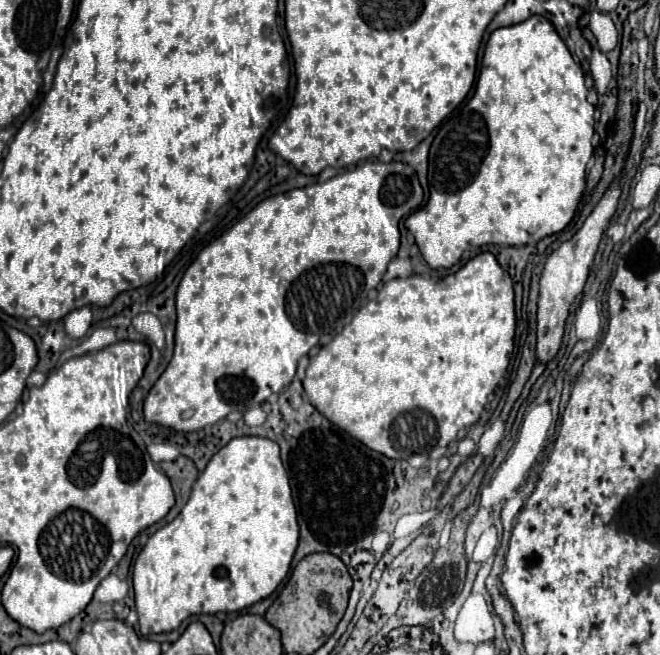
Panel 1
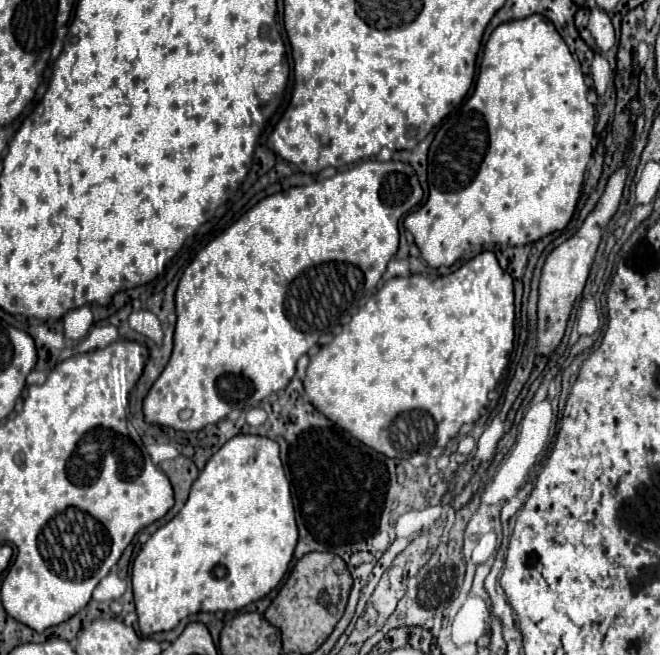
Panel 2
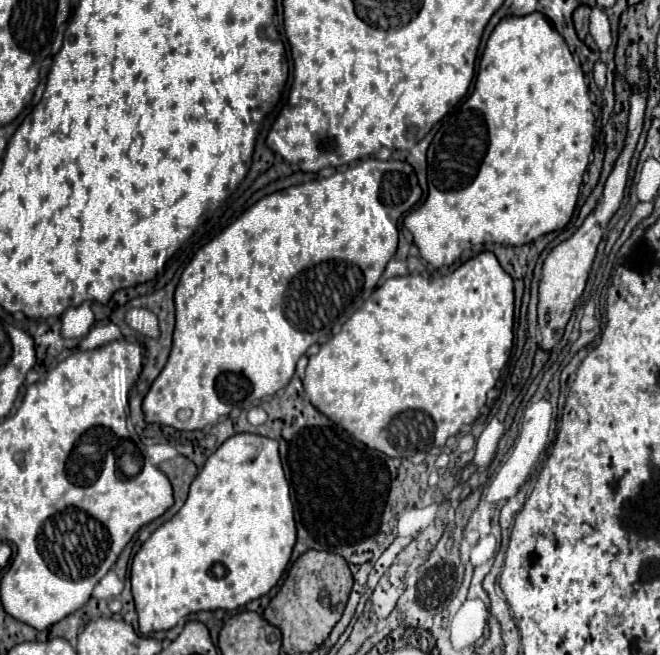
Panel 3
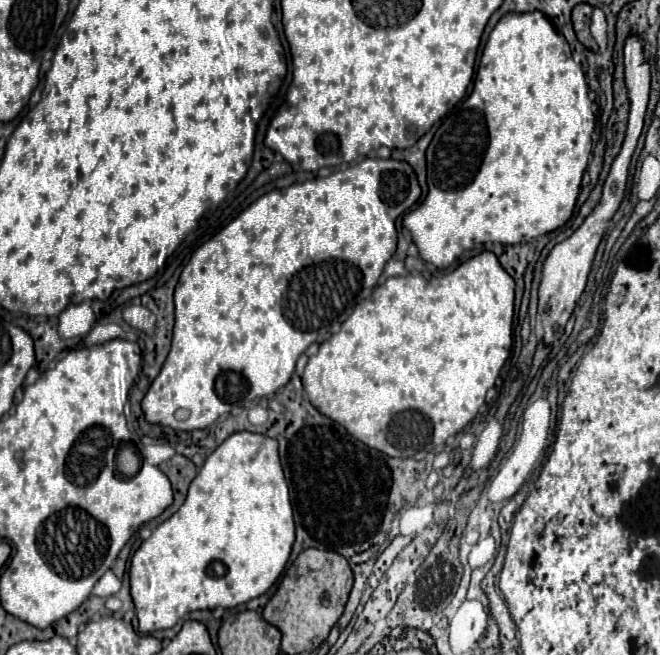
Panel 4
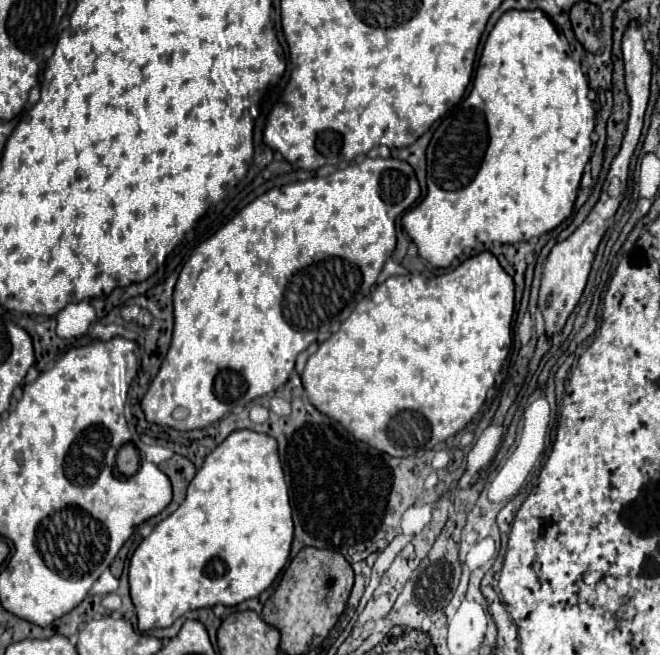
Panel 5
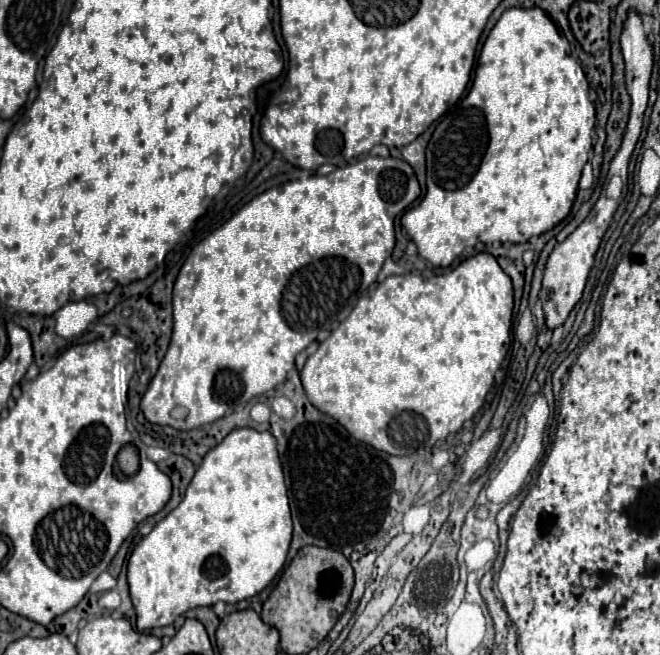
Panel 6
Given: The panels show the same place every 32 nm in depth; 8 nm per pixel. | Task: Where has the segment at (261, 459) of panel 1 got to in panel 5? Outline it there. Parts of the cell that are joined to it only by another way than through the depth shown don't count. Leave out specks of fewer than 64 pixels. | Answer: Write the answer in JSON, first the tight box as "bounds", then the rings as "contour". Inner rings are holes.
{"bounds":[128,430,292,632],"contour":[[[252,430],[232,432],[206,456],[202,468],[190,482],[180,508],[162,520],[152,534],[140,542],[130,558],[128,580],[138,616],[138,630],[150,632],[156,628],[168,628],[188,610],[212,608],[216,604],[236,606],[260,596],[272,586],[276,576],[286,566],[292,538],[292,508],[276,440],[268,434],[258,434]]]}

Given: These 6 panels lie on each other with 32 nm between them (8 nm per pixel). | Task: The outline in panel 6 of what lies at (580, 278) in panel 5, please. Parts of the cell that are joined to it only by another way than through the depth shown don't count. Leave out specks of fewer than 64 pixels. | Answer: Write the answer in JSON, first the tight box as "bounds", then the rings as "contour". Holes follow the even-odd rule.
{"bounds":[540,194,620,330],"contour":[[[602,194],[598,198],[598,202],[594,204],[594,208],[590,210],[590,214],[586,216],[586,220],[564,242],[554,246],[554,250],[546,262],[546,270],[544,270],[544,278],[542,278],[542,290],[540,290],[540,302],[542,302],[548,330],[560,328],[566,322],[572,308],[576,306],[576,302],[580,300],[584,286],[586,286],[586,278],[588,278],[590,268],[594,264],[594,254],[600,246],[604,232],[610,226],[610,220],[612,220],[618,204],[620,204],[620,200],[612,200],[606,194]]]}

